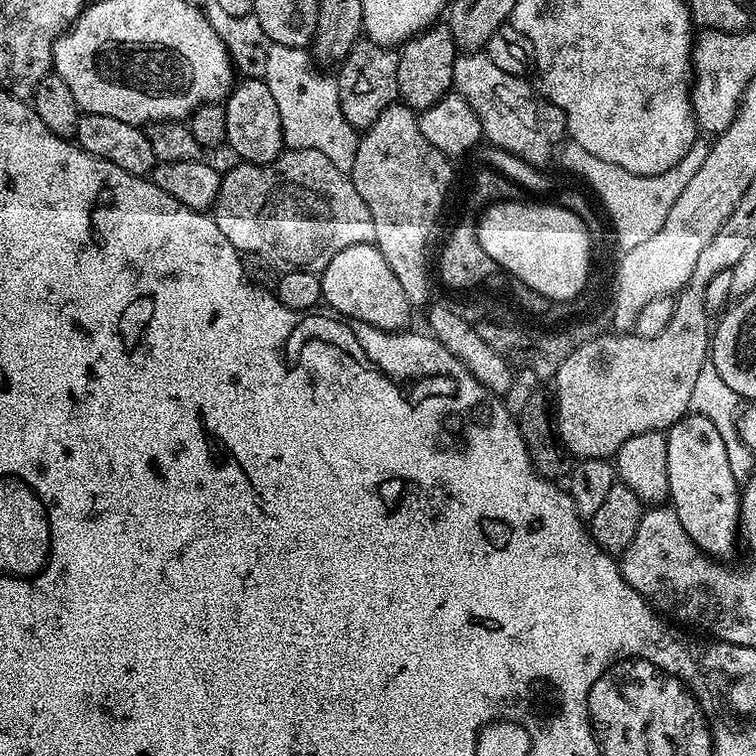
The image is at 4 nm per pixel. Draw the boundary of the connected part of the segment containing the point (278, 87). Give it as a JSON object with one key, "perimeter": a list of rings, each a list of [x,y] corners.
{"perimeter":[[[271,43],[263,79],[266,86],[270,86],[270,94],[278,106],[285,145],[289,149],[318,150],[318,154],[326,154],[338,170],[351,173],[354,154],[360,145],[358,132],[346,122],[346,114],[342,114],[335,75],[327,76],[316,67],[317,61],[308,48]]]}

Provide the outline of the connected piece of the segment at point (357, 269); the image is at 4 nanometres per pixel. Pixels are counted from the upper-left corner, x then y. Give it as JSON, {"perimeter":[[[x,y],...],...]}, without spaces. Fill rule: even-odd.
{"perimeter":[[[375,243],[346,246],[346,250],[330,258],[319,278],[323,303],[328,303],[333,313],[383,332],[402,332],[411,325],[408,323],[414,315],[412,303],[406,298],[398,278],[394,278],[394,270],[390,270]]]}

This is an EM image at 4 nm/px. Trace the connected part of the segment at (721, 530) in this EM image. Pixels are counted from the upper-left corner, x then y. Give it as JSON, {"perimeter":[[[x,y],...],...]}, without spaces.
{"perimeter":[[[689,414],[667,429],[666,474],[670,474],[668,500],[682,522],[682,530],[708,556],[728,558],[742,528],[742,484],[730,470],[726,442],[710,418]]]}

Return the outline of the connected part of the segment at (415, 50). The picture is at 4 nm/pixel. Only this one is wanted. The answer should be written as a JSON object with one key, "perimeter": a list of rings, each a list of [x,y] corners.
{"perimeter":[[[437,22],[411,40],[404,41],[396,57],[399,99],[402,103],[419,114],[434,106],[434,102],[438,102],[443,96],[449,95],[453,91],[452,79],[457,55],[456,43],[444,22]]]}

